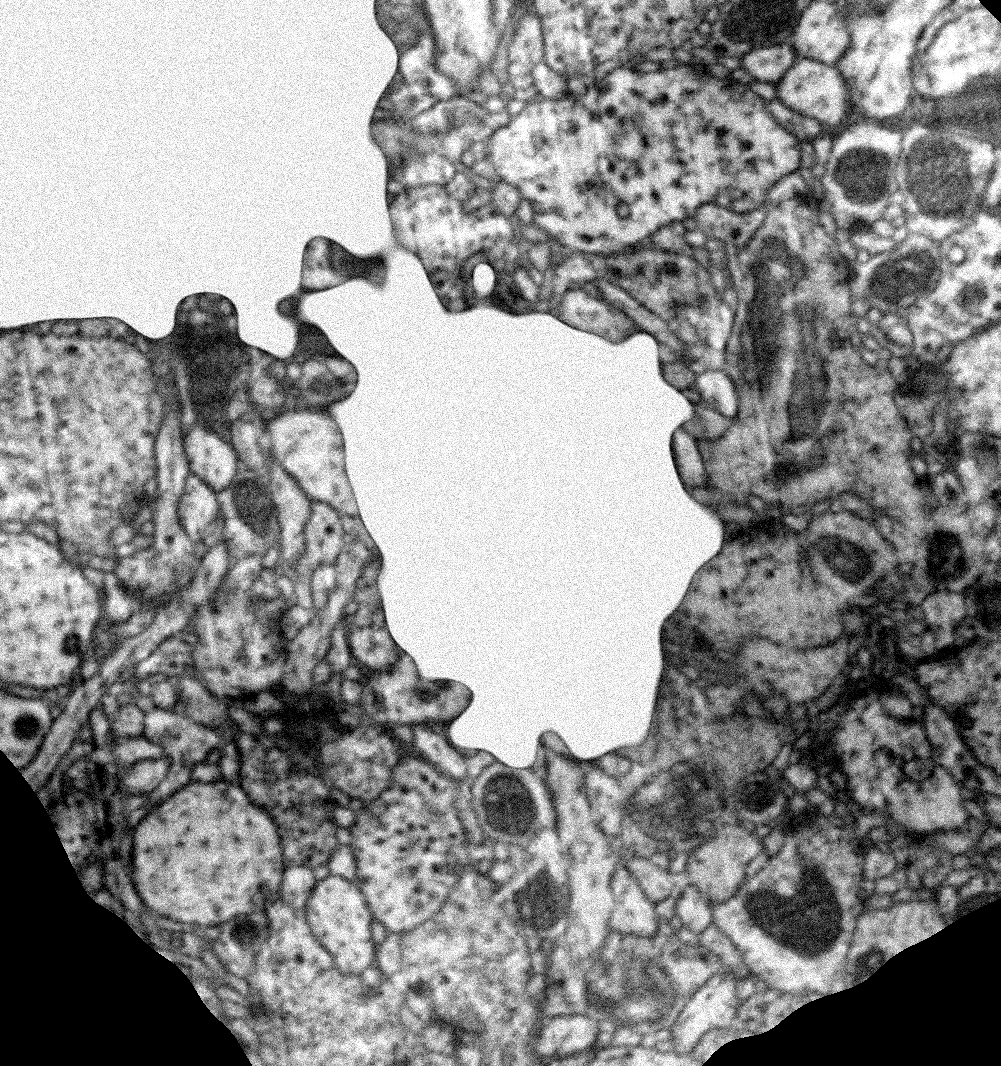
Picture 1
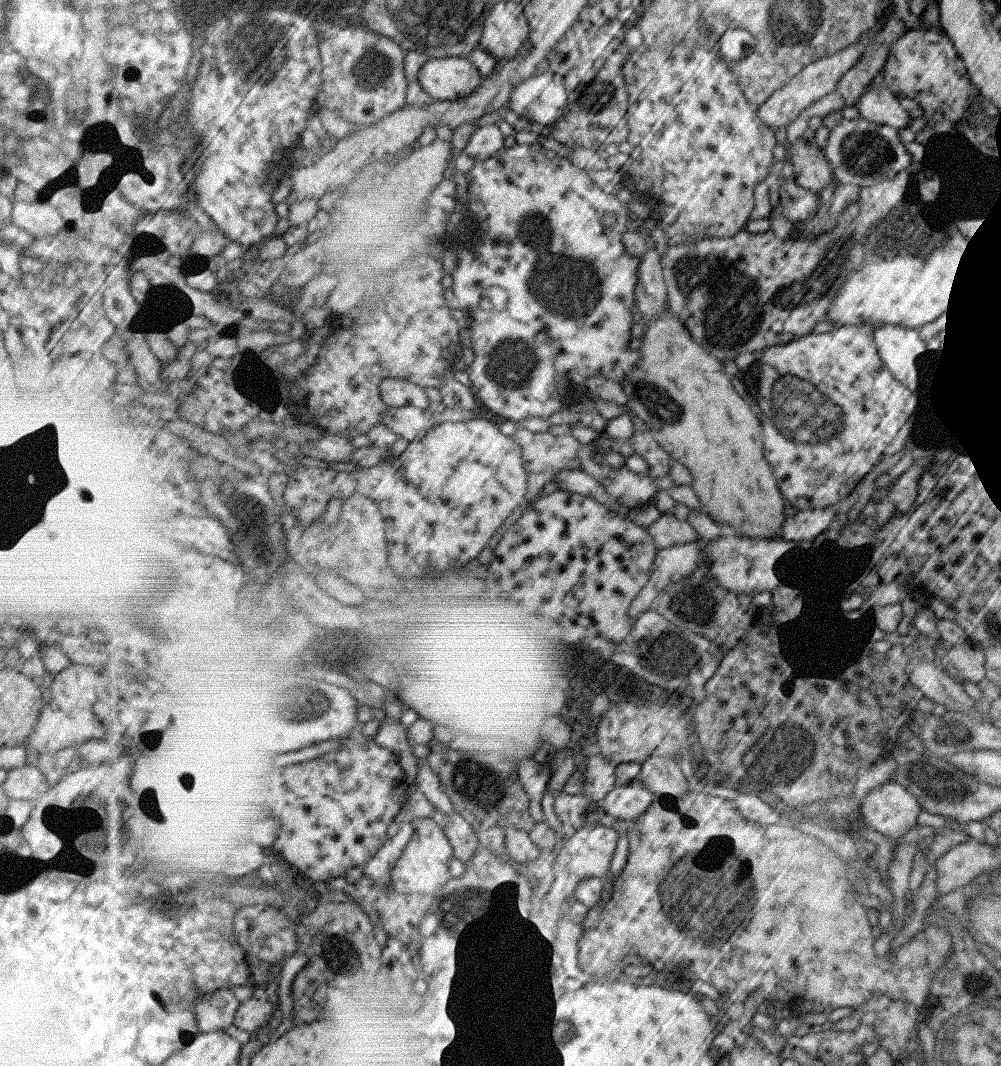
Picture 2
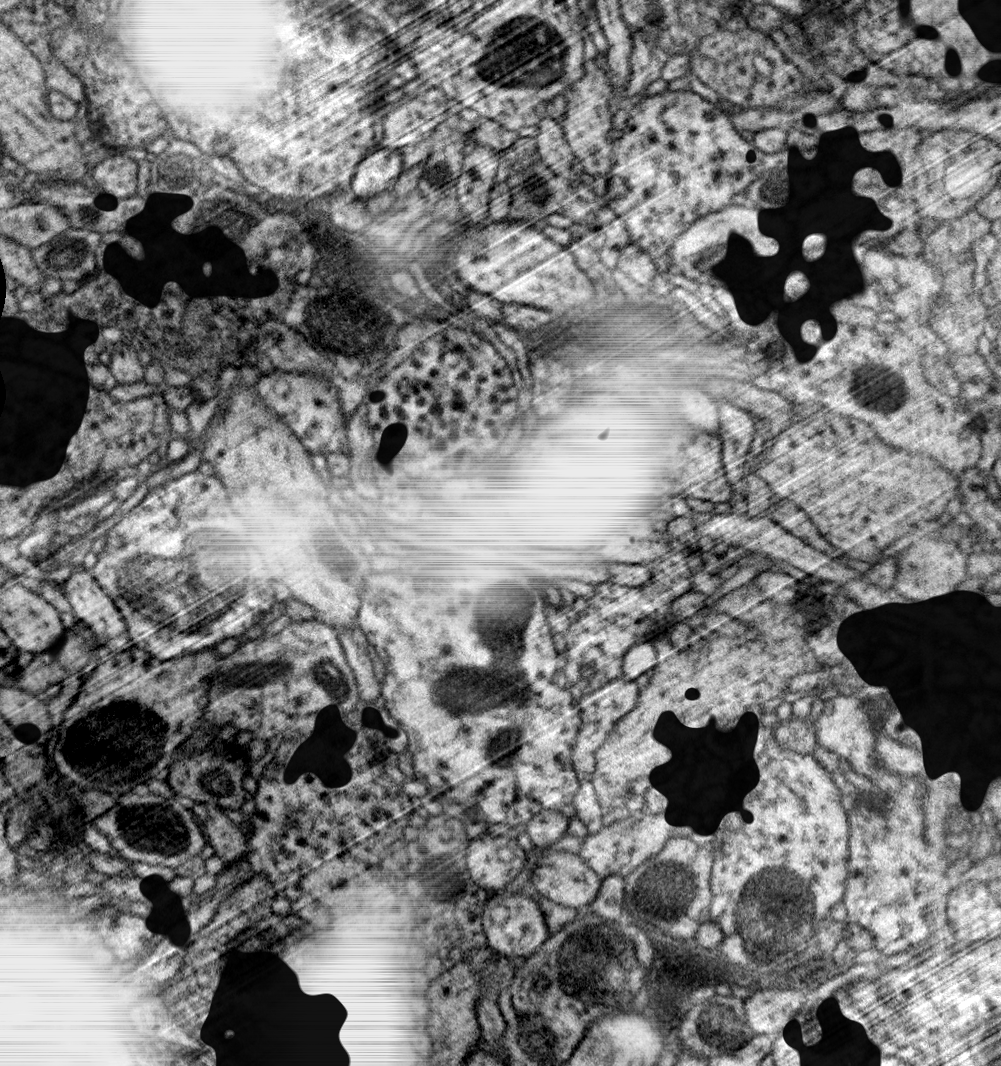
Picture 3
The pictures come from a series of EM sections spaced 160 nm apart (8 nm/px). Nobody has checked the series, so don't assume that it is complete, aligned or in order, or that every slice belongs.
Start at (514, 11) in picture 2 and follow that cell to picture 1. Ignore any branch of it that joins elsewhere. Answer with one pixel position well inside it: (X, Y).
(821, 33)

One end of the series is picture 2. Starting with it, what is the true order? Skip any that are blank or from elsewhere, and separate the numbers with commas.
2, 3, 1

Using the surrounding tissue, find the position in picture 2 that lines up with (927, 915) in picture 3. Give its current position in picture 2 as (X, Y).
(107, 40)

